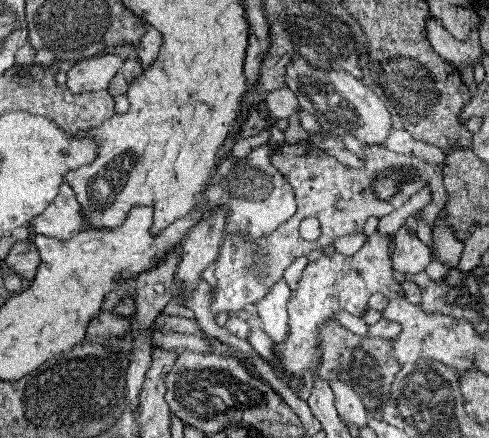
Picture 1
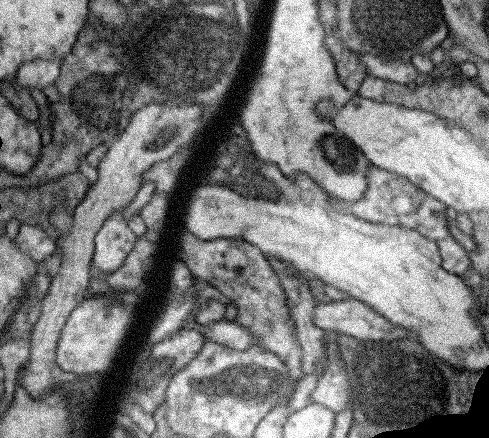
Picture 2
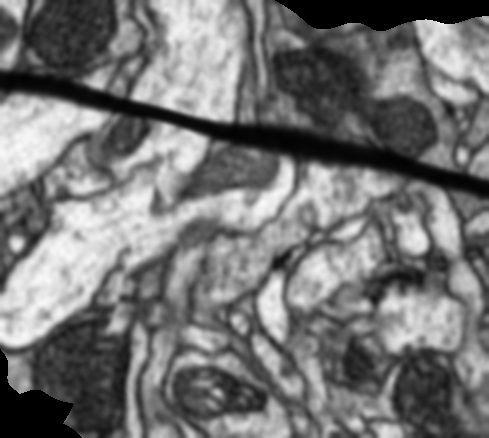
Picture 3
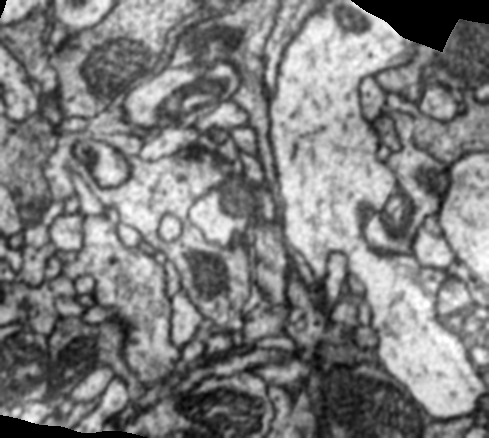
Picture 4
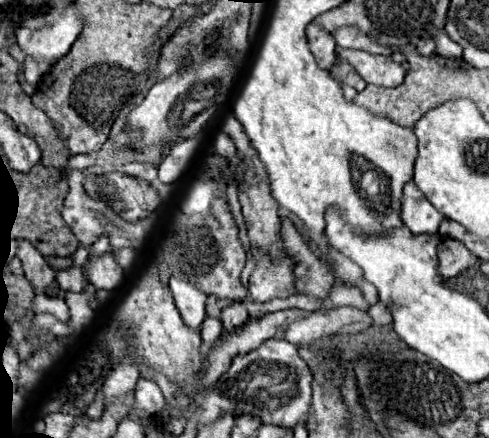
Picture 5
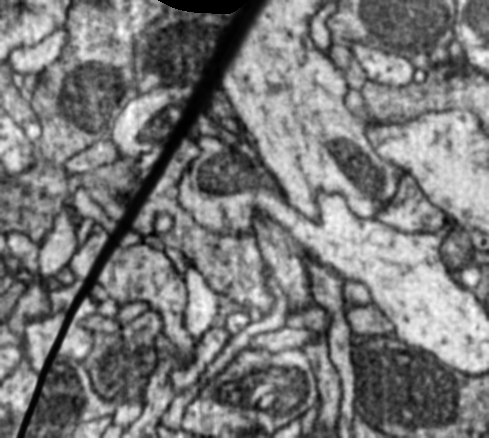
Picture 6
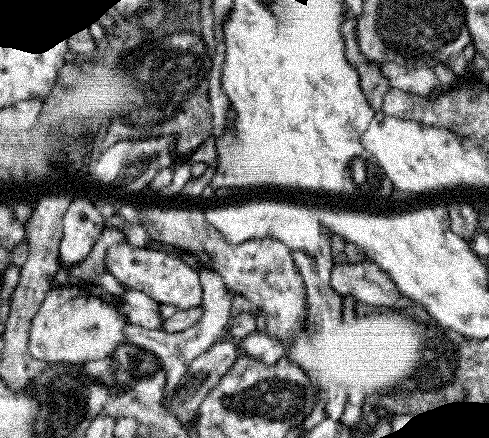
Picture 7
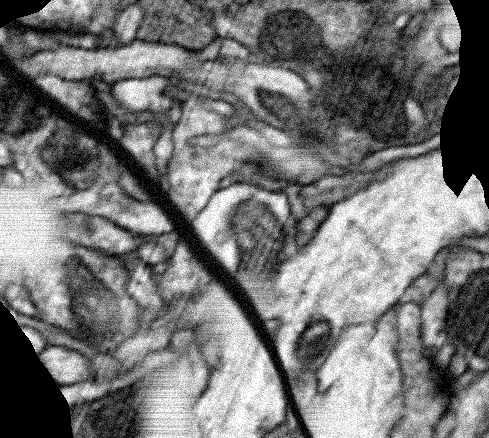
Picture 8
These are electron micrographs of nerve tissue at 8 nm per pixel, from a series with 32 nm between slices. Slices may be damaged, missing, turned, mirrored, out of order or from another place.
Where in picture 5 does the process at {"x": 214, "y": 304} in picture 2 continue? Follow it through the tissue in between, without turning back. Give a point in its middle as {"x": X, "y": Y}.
{"x": 234, "y": 317}

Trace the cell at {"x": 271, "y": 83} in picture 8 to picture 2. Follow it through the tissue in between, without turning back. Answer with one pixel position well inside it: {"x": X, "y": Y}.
{"x": 156, "y": 132}

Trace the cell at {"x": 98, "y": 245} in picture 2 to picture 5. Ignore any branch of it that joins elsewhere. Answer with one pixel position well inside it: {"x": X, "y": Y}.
{"x": 106, "y": 274}

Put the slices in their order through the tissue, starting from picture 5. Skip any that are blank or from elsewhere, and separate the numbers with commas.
5, 4, 1, 6, 3, 8, 7, 2

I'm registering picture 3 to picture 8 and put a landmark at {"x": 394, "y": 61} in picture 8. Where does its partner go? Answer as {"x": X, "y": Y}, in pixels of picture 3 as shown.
{"x": 349, "y": 44}

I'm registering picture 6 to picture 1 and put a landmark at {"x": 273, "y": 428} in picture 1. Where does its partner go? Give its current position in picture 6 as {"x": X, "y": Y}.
{"x": 208, "y": 424}

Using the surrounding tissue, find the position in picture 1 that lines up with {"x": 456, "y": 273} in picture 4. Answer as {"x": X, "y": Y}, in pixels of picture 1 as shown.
{"x": 28, "y": 237}

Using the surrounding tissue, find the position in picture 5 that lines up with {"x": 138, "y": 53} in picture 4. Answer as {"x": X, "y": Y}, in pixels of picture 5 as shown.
{"x": 119, "y": 74}

